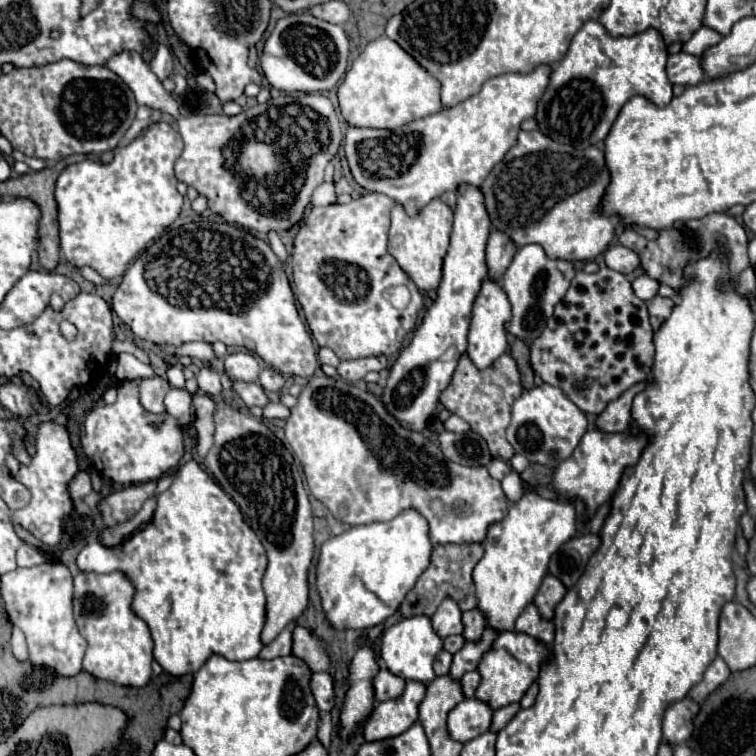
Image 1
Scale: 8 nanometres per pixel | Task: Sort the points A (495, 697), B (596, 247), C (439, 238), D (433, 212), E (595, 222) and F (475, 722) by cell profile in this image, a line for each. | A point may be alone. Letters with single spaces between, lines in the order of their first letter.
A
B E
C D
F

